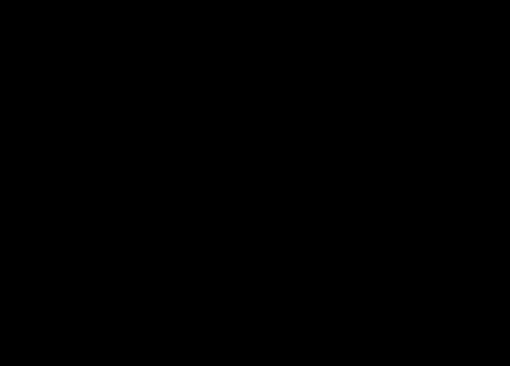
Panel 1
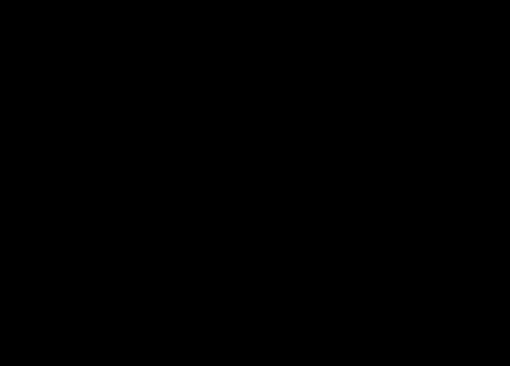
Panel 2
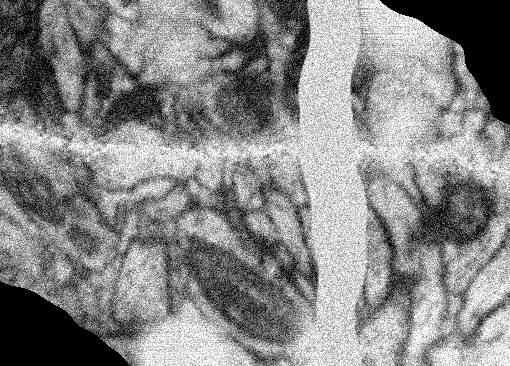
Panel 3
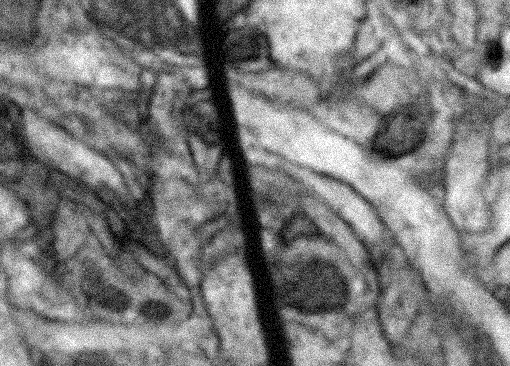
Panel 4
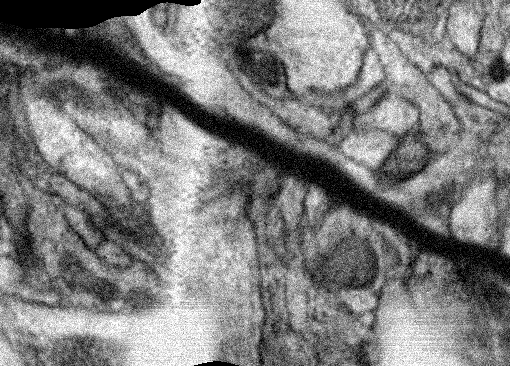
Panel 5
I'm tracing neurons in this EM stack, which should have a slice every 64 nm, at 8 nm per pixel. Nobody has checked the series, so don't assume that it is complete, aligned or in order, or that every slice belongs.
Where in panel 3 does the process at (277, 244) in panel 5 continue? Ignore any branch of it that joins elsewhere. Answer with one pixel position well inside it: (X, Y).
(249, 295)

